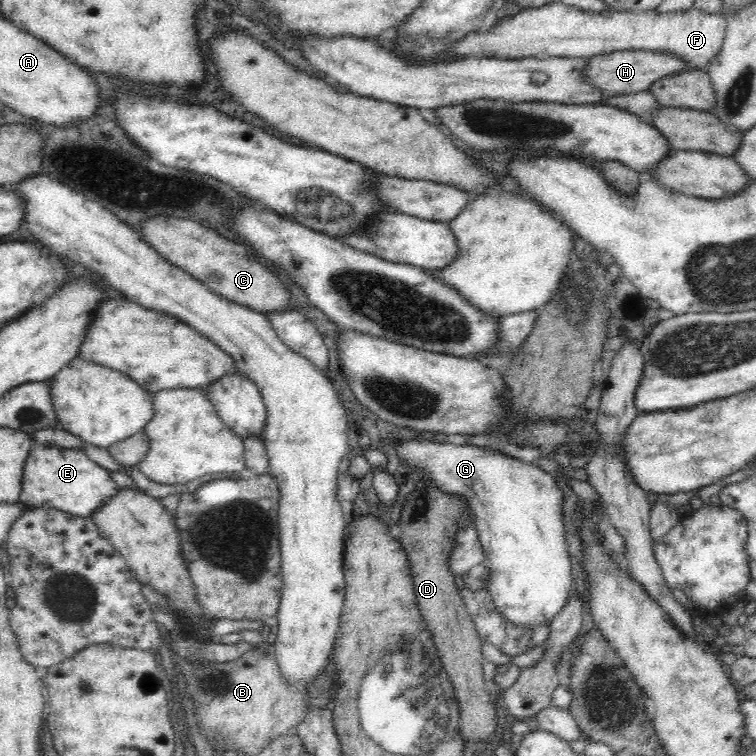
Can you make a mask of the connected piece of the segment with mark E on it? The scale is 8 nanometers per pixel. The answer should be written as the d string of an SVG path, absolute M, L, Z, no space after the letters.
M35 444L24 458L18 502L25 507L52 507L66 514L90 517L102 502L119 490L108 471L92 462L80 449Z

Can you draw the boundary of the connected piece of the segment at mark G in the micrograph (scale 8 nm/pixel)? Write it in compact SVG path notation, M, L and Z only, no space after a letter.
M413 437L404 439L395 449L400 458L432 476L440 490L463 496L467 500L476 529L476 540L480 541L484 551L482 564L485 567L485 586L488 587L494 607L504 615L504 619L514 627L532 631L551 622L564 608L572 592L570 555L564 541L564 496L555 475L544 472L532 463L524 464L514 457L492 453L470 444L429 442Z

